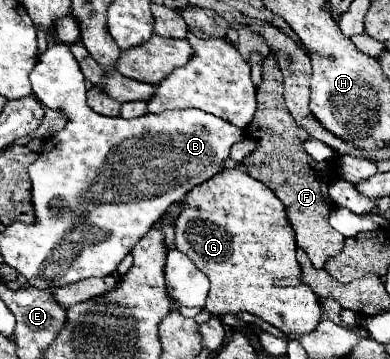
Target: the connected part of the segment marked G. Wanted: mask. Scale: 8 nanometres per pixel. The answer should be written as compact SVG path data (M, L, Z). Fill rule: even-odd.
M239 168L223 170L215 178L195 186L195 190L187 194L183 212L175 220L175 246L179 252L187 254L191 262L211 280L205 310L209 310L213 316L249 312L285 334L309 334L319 324L319 298L315 296L315 292L311 292L309 286L301 284L293 288L273 284L281 278L299 278L301 272L295 260L295 230L287 222L285 206L267 186L263 186L263 182L251 178Z

